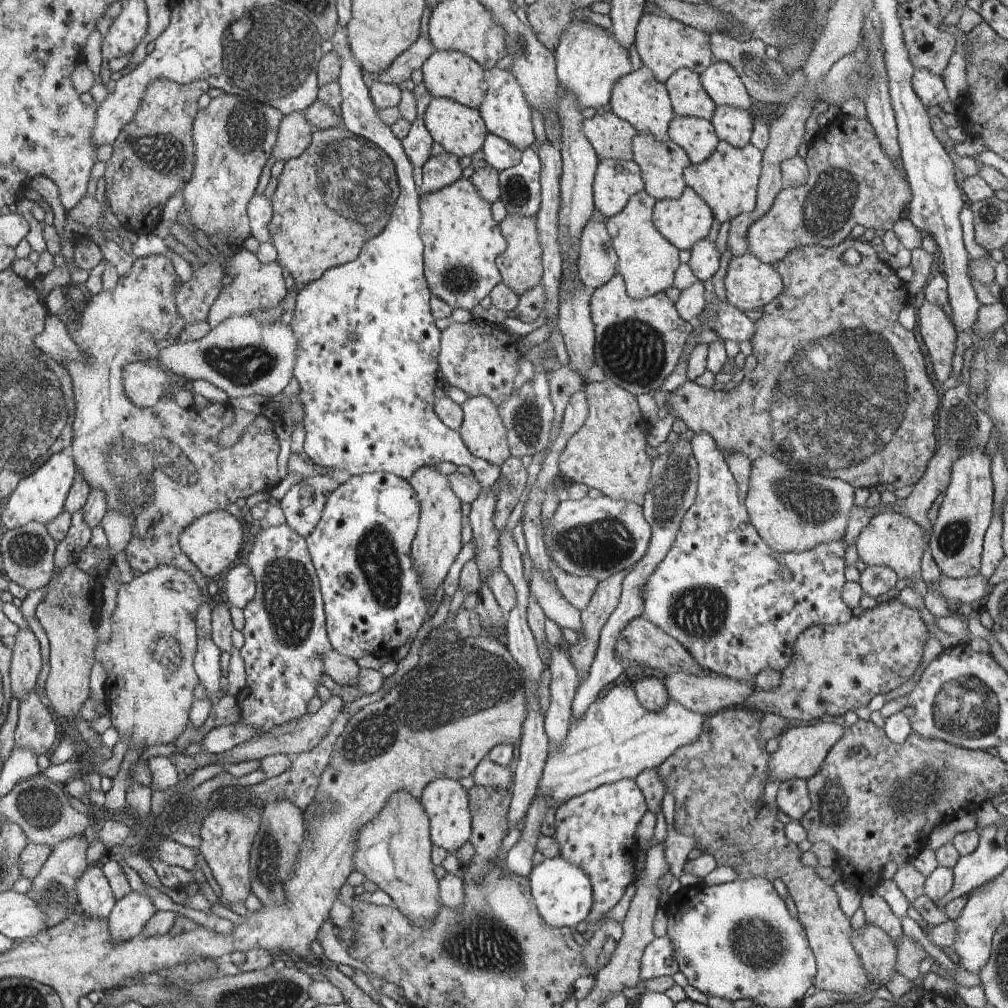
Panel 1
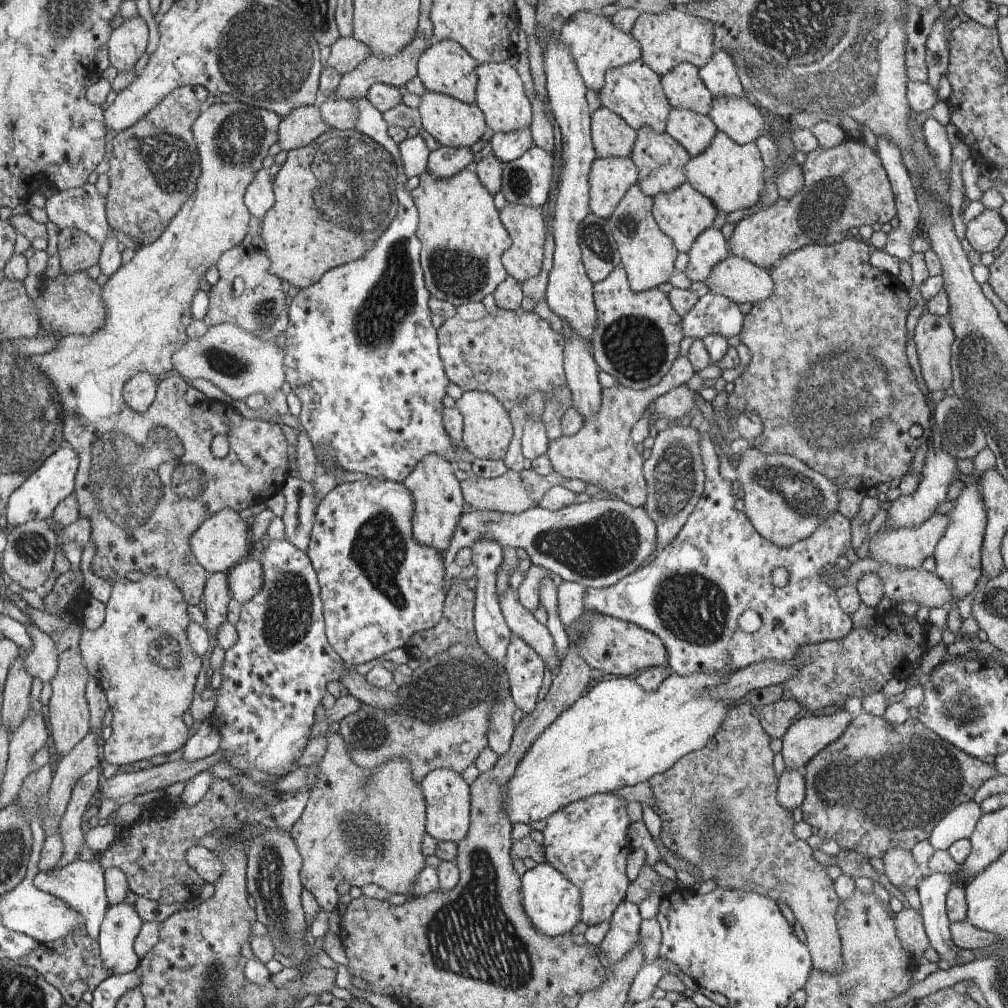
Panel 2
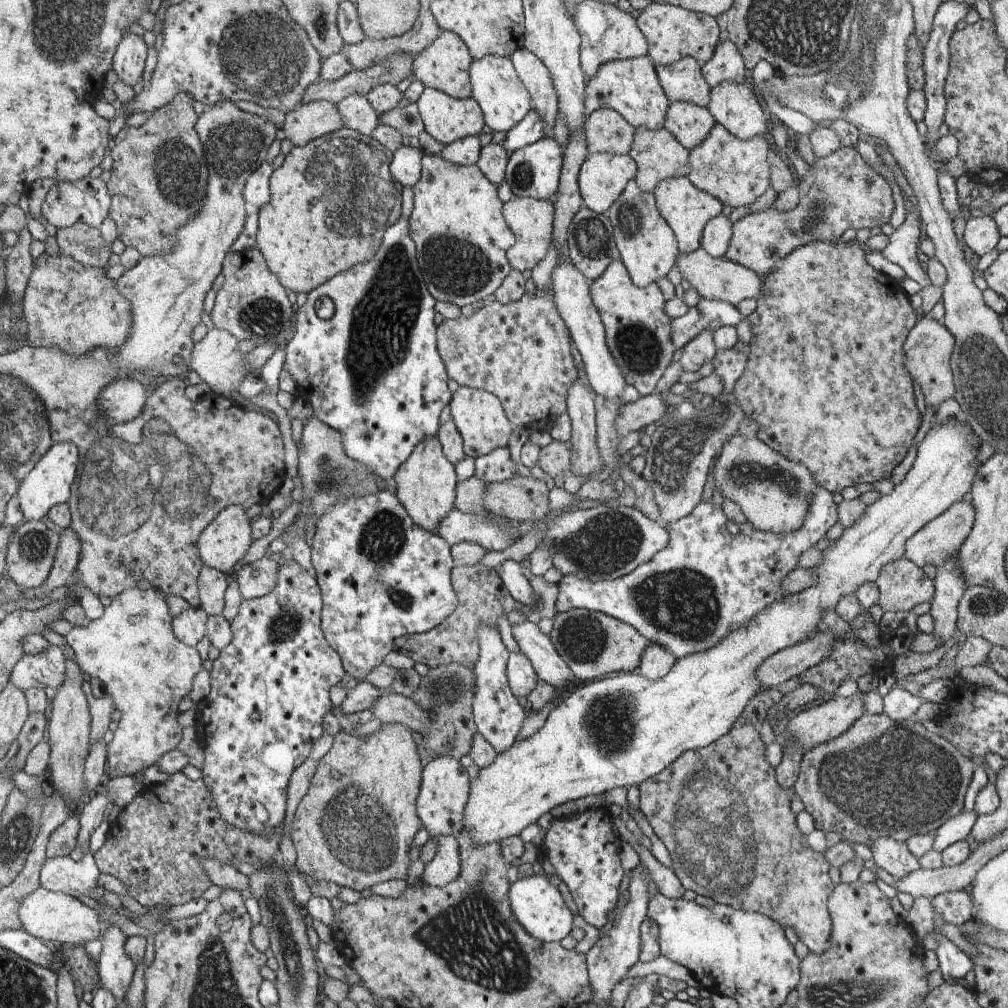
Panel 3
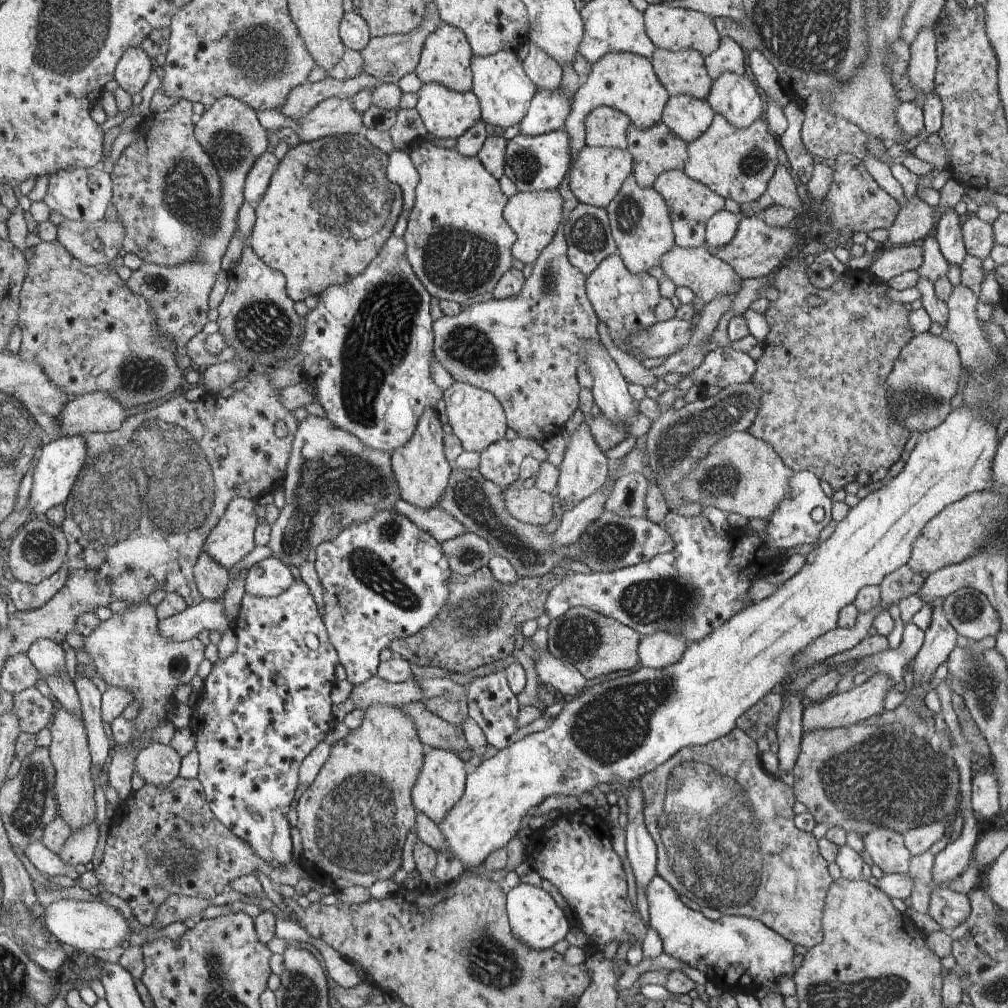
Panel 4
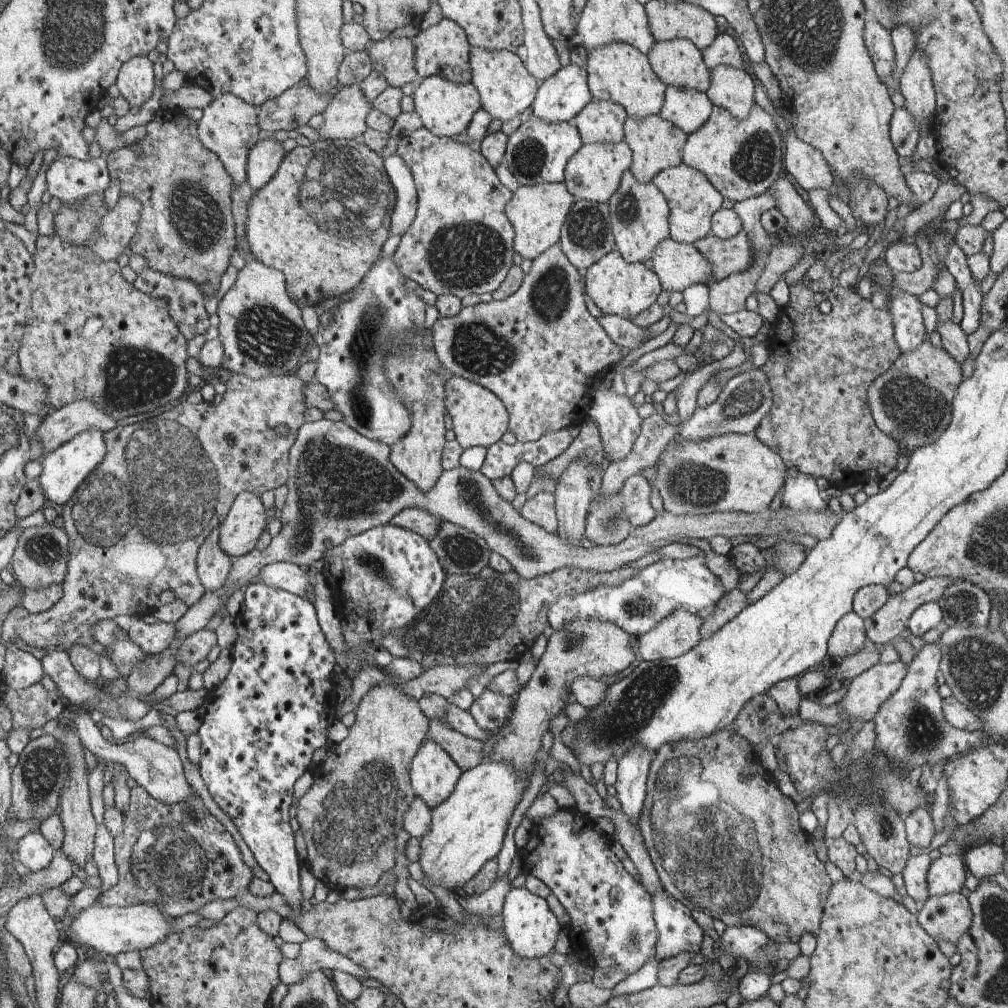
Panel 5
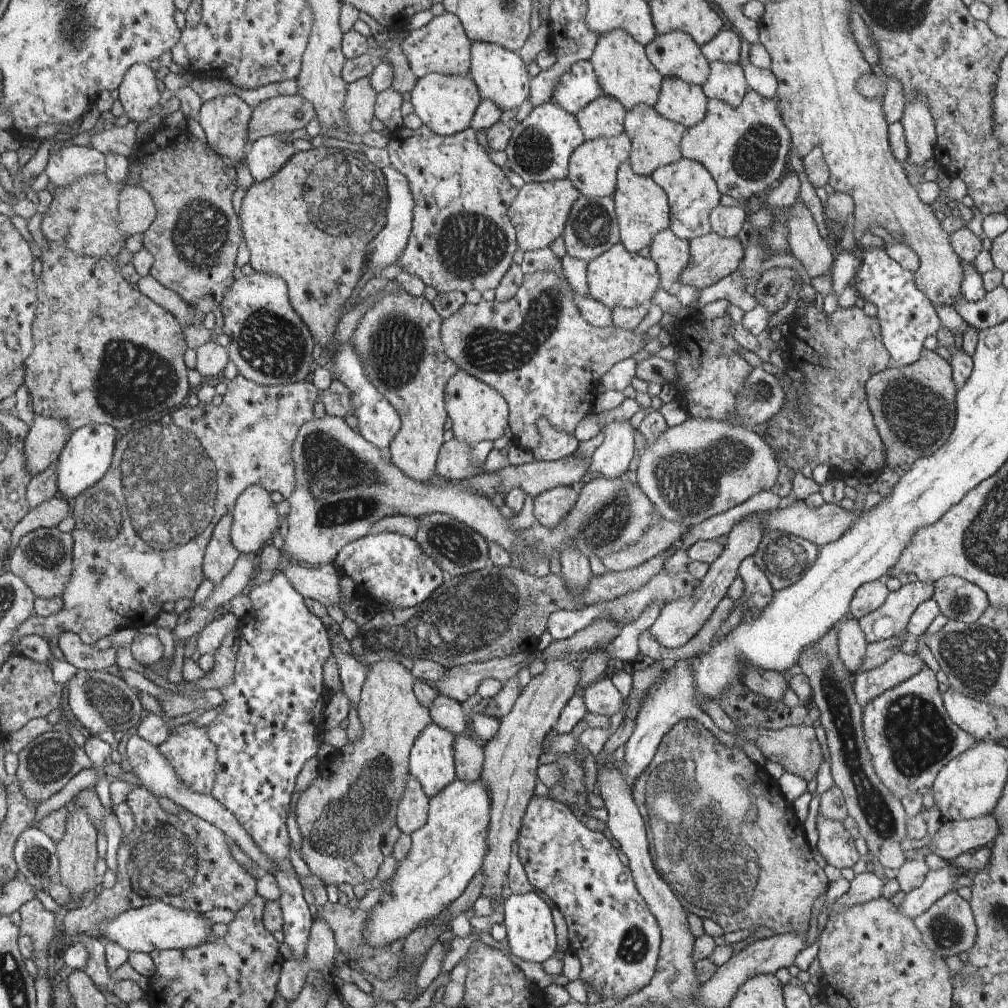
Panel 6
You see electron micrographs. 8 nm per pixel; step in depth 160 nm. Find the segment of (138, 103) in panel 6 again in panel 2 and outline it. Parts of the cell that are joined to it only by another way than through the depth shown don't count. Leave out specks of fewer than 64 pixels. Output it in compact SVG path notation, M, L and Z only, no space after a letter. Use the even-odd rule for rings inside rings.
M139 16L126 19L115 27L107 41L108 61L117 72L129 72L145 50L147 42L147 26Z

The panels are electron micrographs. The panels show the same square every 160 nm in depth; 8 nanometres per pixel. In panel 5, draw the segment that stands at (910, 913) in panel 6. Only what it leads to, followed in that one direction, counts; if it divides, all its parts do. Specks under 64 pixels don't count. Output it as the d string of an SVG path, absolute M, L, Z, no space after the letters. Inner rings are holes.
M963 853L941 854L929 864L926 873L928 896L958 893L967 875Z

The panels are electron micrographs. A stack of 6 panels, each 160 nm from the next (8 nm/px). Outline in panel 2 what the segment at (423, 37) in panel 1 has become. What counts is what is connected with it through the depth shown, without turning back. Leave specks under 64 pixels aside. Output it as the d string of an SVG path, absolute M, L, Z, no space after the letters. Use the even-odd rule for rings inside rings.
M415 36L413 40L395 53L391 57L377 58L375 55L367 57L361 64L358 64L347 73L341 74L339 84L327 99L361 99L365 98L366 92L371 85L375 83L383 83L389 86L401 86L410 81L417 74L417 64L419 57L429 48L430 40Z

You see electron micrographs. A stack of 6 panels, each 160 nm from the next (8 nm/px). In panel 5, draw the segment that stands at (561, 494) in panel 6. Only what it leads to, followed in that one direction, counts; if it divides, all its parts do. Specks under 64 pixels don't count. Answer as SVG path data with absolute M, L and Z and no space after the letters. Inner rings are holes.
M549 492L535 494L533 498L525 500L519 513L528 522L541 526L545 531L556 533L557 520L553 494Z

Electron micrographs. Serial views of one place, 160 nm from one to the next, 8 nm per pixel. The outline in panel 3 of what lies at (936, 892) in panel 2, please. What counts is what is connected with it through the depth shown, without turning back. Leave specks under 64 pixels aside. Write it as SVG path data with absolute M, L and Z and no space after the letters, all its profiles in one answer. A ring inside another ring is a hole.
M940 932L936 937L938 945L934 953L938 960L937 966L941 972L941 978L945 983L956 984L957 980L961 980L971 970L970 958L963 951L959 951Z

